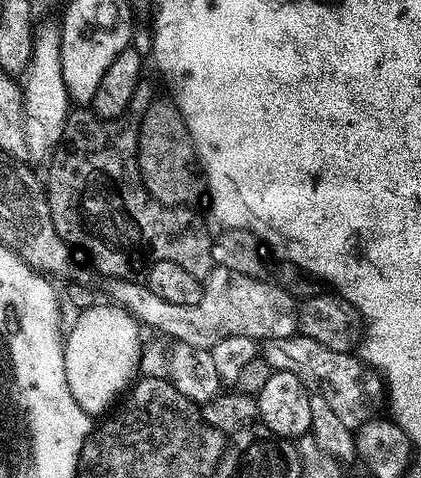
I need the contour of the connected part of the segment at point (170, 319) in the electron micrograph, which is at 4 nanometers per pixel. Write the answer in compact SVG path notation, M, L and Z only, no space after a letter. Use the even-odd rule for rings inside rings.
M214 267L203 281L203 298L195 306L175 306L166 302L149 288L148 283L136 284L129 278L113 278L108 281L112 303L120 305L146 328L155 328L170 336L170 341L187 346L213 348L215 342L231 338L235 334L251 336L261 342L275 338L296 336L299 332L299 304L287 290L268 279L247 277L229 269Z

